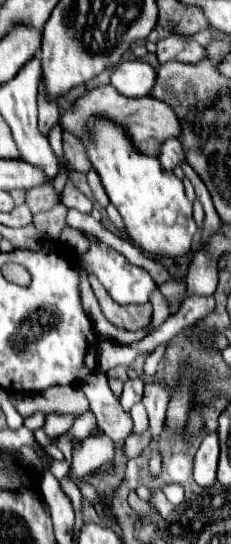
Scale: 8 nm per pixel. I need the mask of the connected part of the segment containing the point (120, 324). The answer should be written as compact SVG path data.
M90 277L90 285L94 289L94 295L100 303L100 309L104 313L104 317L112 325L116 325L118 329L136 331L136 329L142 329L144 325L150 323L150 317L152 317L152 307L150 305L120 305L108 295L108 291L100 285L98 279Z

